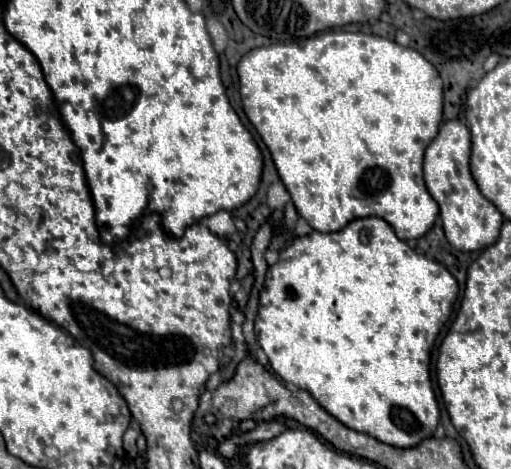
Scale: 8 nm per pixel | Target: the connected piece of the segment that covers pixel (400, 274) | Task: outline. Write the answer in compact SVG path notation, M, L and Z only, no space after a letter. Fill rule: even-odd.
M375 216L357 218L357 220L351 220L345 228L341 228L337 232L323 234L323 232L313 230L311 234L297 236L287 248L283 248L279 252L279 260L273 266L269 266L269 270L265 274L265 286L259 294L259 312L255 318L255 334L257 334L257 342L259 342L261 350L269 358L273 372L279 374L281 380L291 382L301 390L307 390L333 418L341 420L347 428L369 434L381 442L397 446L397 448L411 448L411 446L419 444L421 440L429 438L433 434L435 426L439 424L439 406L437 406L437 400L433 400L435 394L433 394L431 380L429 380L429 354L431 354L431 346L433 346L441 326L445 324L445 320L451 314L457 294L459 294L457 282L447 272L447 268L425 258L423 254L415 252L405 242L401 242L395 236L393 228L383 218L375 218ZM361 230L369 232L367 244L361 242Z

